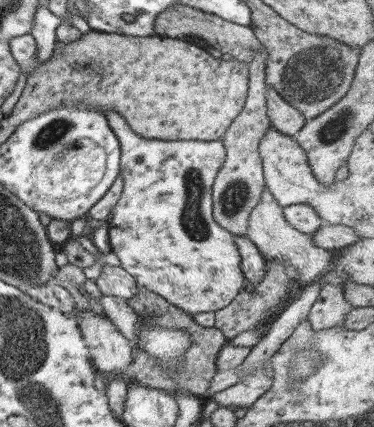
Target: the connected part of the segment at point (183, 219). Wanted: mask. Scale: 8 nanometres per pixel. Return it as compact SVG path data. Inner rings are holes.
M106 111L105 117L108 119L108 124L111 126L113 133L117 136L121 144L120 157L120 176L123 179L123 191L117 205L112 209L112 219L108 222L108 235L113 253L117 255L121 261L121 267L127 273L130 273L138 285L142 285L153 291L157 295L164 297L169 303L176 305L179 309L186 311L192 315L195 313L205 313L205 311L218 312L220 309L227 307L234 297L241 293L245 286L244 271L241 269L241 256L234 242L234 236L229 233L224 227L221 227L213 217L213 202L212 202L212 185L215 183L216 175L224 164L226 149L220 139L213 141L155 141L155 139L143 139L139 135L135 135L129 125L125 123L125 118L115 111Z

